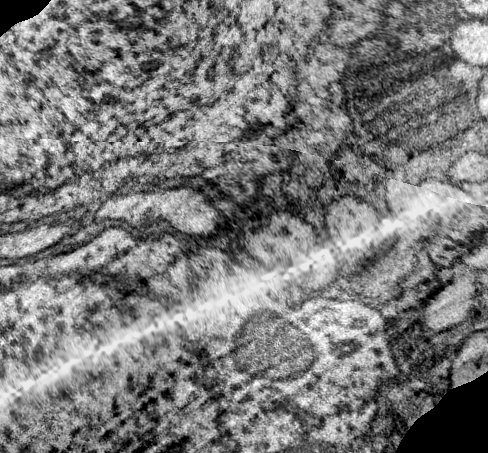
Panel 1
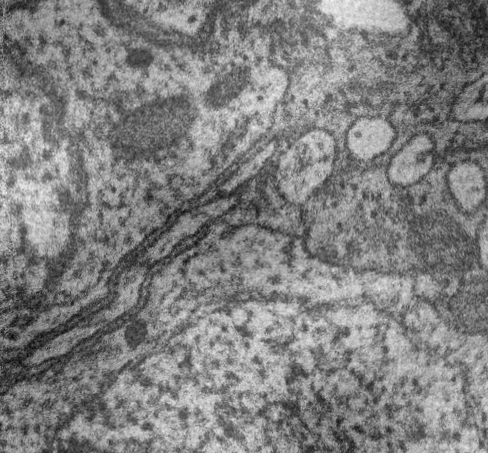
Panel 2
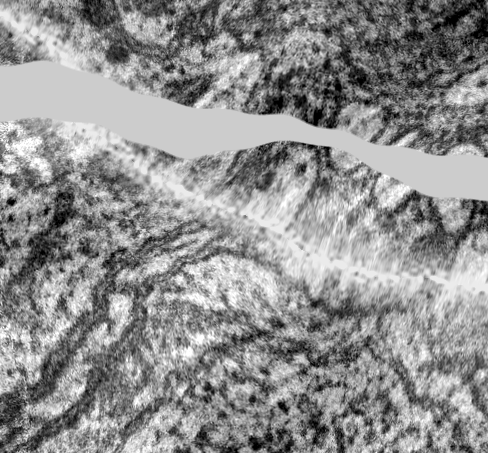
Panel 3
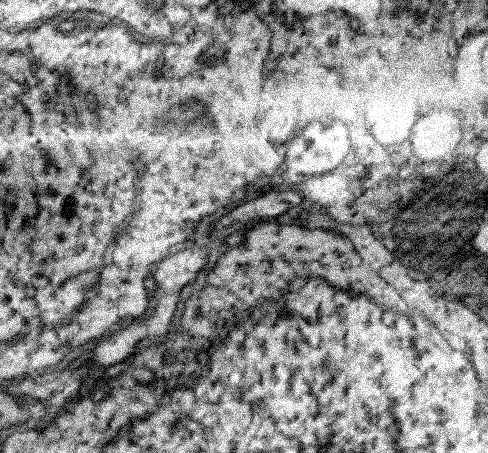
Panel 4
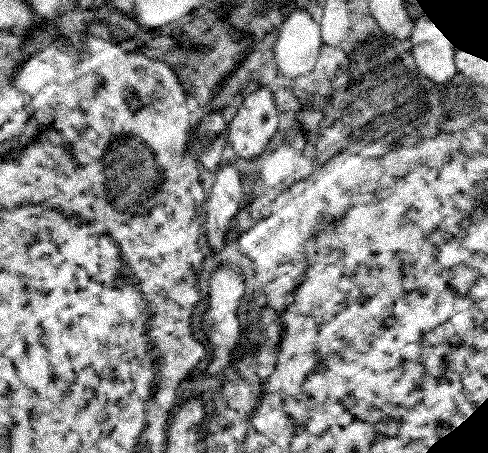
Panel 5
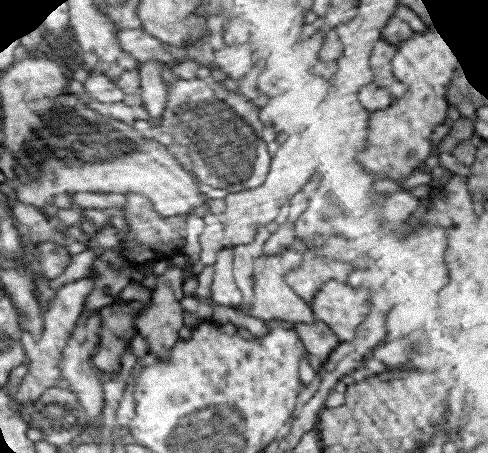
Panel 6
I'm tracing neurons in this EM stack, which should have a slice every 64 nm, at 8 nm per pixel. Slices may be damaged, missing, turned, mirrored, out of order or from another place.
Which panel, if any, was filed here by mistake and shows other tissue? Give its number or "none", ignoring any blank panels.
6

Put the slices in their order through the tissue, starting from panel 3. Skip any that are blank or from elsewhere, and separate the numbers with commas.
3, 2, 4, 5, 1

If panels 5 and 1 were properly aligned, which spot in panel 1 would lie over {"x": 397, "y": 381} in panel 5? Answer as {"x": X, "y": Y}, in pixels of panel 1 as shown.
{"x": 122, "y": 65}

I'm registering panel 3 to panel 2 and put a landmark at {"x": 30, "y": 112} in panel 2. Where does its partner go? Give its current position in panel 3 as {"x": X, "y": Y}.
{"x": 33, "y": 140}

